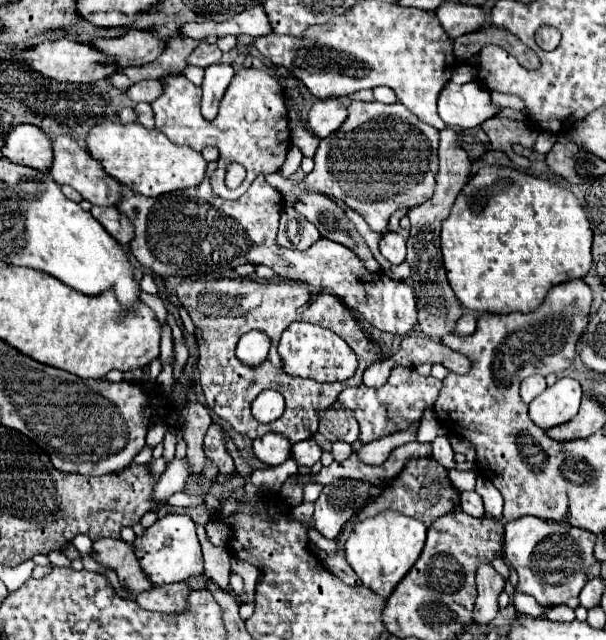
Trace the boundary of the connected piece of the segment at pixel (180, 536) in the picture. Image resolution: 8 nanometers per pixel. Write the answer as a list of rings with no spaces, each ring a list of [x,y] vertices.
[[[165,515],[157,519],[151,527],[143,531],[143,535],[135,539],[133,551],[139,559],[141,571],[155,585],[177,583],[203,573],[201,545],[195,533],[195,523],[191,521],[189,515]]]

